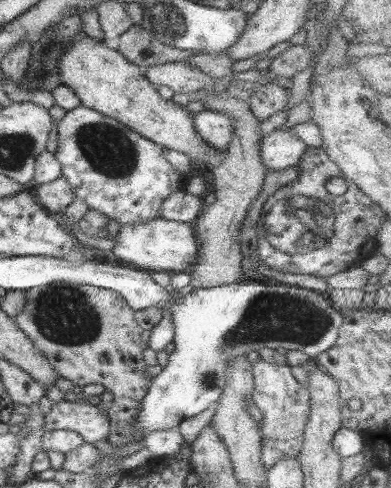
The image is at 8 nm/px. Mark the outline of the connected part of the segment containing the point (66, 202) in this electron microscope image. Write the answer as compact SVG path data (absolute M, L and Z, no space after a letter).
M63 176L52 182L35 186L33 191L40 206L57 217L61 217L65 209L76 199L76 194Z

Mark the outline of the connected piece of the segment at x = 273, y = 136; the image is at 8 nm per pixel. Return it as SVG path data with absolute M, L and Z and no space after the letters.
M278 129L261 140L261 159L268 171L285 169L300 162L308 145L294 132Z

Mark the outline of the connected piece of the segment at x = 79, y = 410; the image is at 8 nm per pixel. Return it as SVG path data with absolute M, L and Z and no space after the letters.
M68 402L52 403L50 412L43 418L46 431L73 430L85 443L100 442L109 435L111 424L109 416L90 403Z

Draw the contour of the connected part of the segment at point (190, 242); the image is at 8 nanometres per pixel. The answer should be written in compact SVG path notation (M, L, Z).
M161 217L146 221L146 223L120 226L115 238L115 247L112 248L109 256L111 260L120 259L134 264L138 270L175 274L187 272L191 266L195 266L198 250L199 244L195 237L193 224L165 220Z

